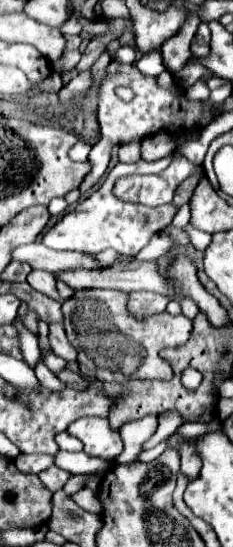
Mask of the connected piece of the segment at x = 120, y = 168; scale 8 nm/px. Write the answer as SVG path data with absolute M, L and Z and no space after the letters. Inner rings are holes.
M168 155L168 157L164 157L160 161L154 161L154 163L146 163L146 161L138 161L138 163L132 163L132 165L118 163L108 173L104 185L100 185L88 199L78 203L74 211L66 213L44 235L44 245L50 247L50 249L58 249L58 251L84 251L84 253L98 253L98 251L104 251L104 249L112 247L122 255L136 255L142 247L148 245L148 241L152 239L154 233L160 233L164 227L168 227L172 223L174 215L178 213L178 207L162 205L162 207L156 207L156 209L144 209L142 205L120 201L112 193L114 181L118 177L124 177L124 175L130 175L130 173L138 173L138 175L160 173L172 163L172 159L174 159L174 155Z

